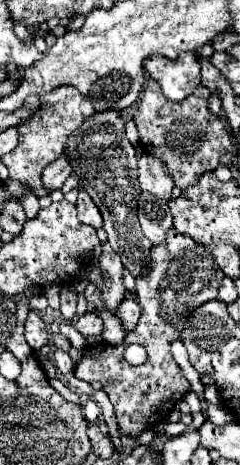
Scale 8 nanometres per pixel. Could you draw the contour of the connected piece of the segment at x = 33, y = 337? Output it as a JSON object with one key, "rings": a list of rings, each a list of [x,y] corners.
{"rings":[[[29,312],[27,316],[27,322],[25,322],[25,338],[29,342],[29,346],[33,350],[39,350],[41,346],[49,344],[49,338],[51,338],[51,332],[47,328],[47,324],[41,320],[41,316],[37,312]]]}

